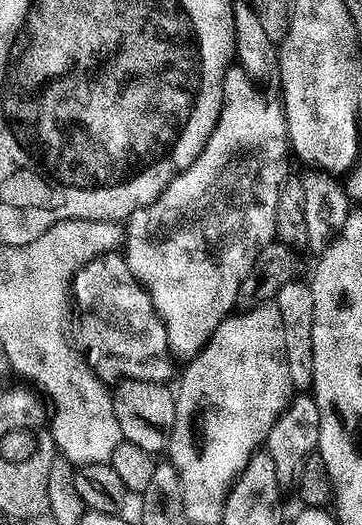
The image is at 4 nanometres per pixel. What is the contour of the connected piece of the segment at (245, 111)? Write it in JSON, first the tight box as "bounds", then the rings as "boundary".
{"bounds":[122,65,290,361],"boundary":[[[239,65],[229,66],[228,71],[224,74],[224,104],[220,106],[220,116],[206,141],[206,145],[202,149],[202,153],[198,153],[198,157],[188,168],[184,171],[179,171],[172,178],[170,185],[166,185],[166,189],[153,203],[135,211],[126,220],[126,226],[124,227],[122,254],[125,261],[130,265],[130,271],[134,273],[136,280],[147,289],[162,325],[166,325],[168,350],[177,360],[187,361],[193,359],[210,341],[214,329],[218,329],[218,325],[222,320],[233,314],[236,307],[238,289],[242,285],[242,281],[246,281],[246,273],[250,273],[250,269],[256,263],[256,258],[259,257],[261,249],[269,247],[276,239],[274,215],[278,213],[278,193],[282,189],[284,182],[290,178],[290,171],[288,171],[288,159],[290,160],[288,122],[284,116],[283,106],[279,102],[271,103],[256,88],[255,82],[257,83],[257,80],[245,68]]]}

